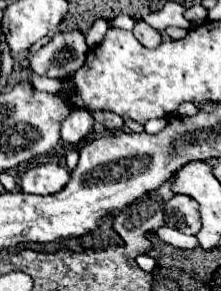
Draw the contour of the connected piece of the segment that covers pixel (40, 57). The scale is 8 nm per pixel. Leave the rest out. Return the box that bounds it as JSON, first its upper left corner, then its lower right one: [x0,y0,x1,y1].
[31,31,87,79]

